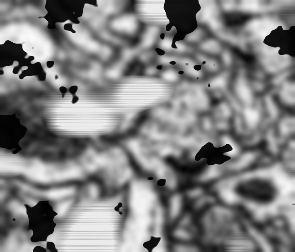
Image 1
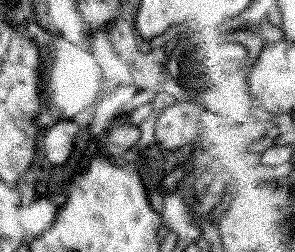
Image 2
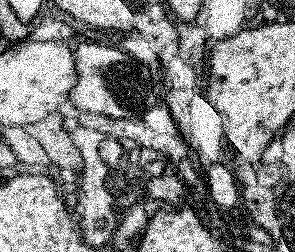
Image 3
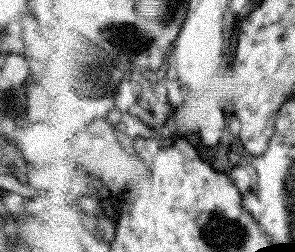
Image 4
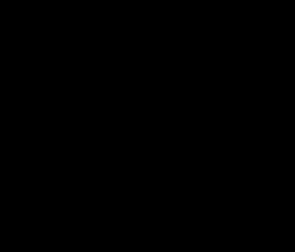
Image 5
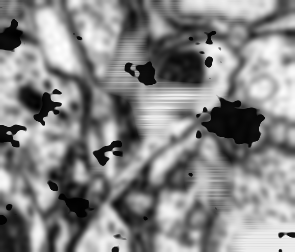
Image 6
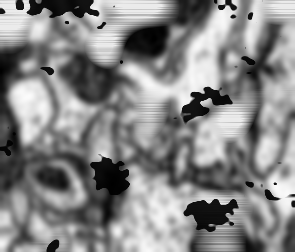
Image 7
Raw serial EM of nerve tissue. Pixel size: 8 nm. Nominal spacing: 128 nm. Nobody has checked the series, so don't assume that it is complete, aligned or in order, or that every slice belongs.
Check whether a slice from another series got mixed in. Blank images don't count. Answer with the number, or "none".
1

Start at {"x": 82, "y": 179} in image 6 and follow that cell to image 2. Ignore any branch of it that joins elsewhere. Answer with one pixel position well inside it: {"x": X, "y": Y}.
{"x": 57, "y": 143}

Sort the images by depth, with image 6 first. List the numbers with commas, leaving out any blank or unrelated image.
6, 3, 2, 4, 7

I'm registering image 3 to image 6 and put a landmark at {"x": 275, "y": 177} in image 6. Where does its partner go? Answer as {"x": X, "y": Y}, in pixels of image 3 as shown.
{"x": 33, "y": 180}

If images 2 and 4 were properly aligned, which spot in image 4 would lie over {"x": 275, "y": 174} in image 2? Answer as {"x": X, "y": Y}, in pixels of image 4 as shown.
{"x": 4, "y": 205}

